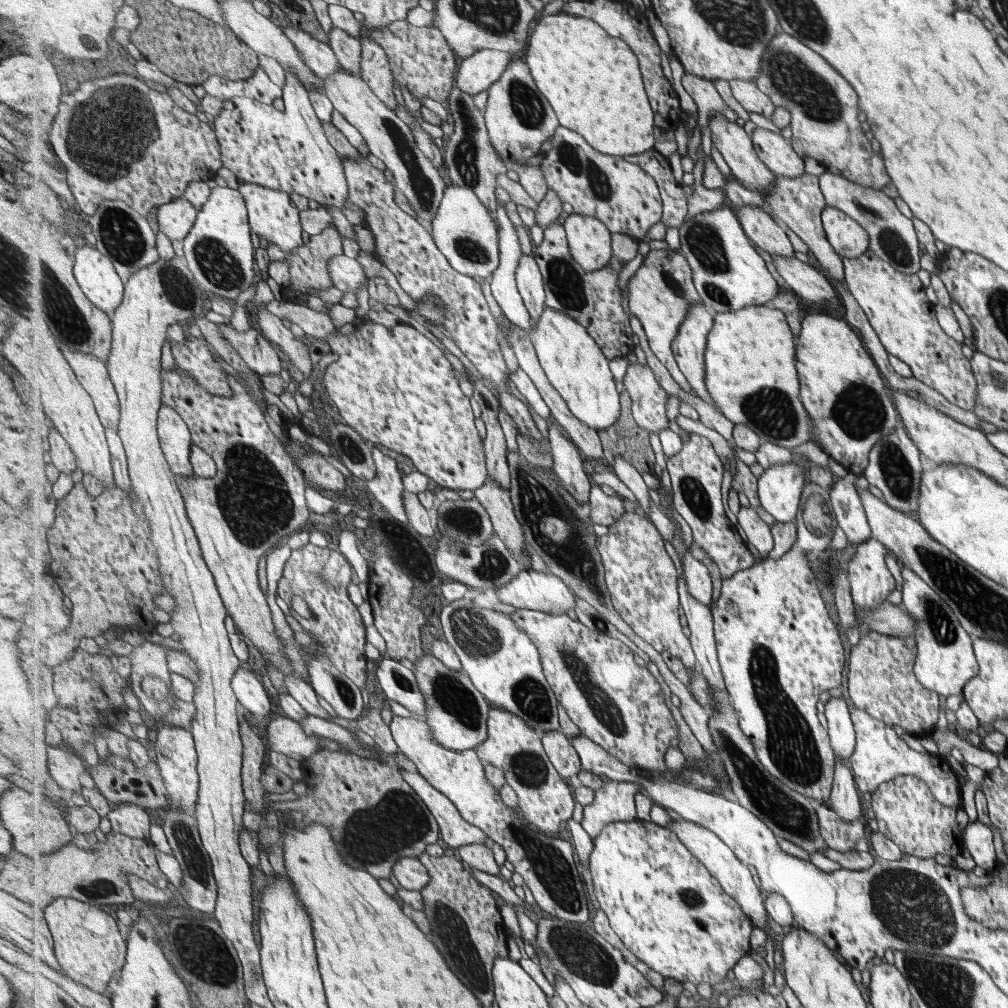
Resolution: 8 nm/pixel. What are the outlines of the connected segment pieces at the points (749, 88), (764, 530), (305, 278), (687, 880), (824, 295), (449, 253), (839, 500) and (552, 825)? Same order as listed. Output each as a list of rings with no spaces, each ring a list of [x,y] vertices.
[[[729,80],[735,98],[749,111],[771,120],[778,107],[754,80]]]
[[[740,507],[737,519],[746,534],[747,543],[753,544],[764,559],[767,559],[769,552],[775,548],[773,534],[771,534],[771,525],[761,518],[756,507]]]
[[[330,226],[319,235],[311,235],[309,241],[299,248],[286,254],[285,258],[290,267],[290,286],[285,291],[287,299],[291,303],[305,305],[309,296],[313,294],[311,290],[327,290],[333,288],[334,282],[331,278],[329,263],[334,256],[343,255],[343,237],[335,226]]]
[[[635,820],[634,822],[613,822],[601,832],[599,837],[592,840],[594,846],[589,856],[589,870],[593,889],[600,908],[608,914],[611,926],[616,934],[623,940],[623,944],[628,950],[631,950],[637,958],[640,958],[647,966],[660,972],[665,978],[674,978],[679,982],[689,981],[695,985],[701,982],[709,982],[711,985],[717,982],[723,982],[727,974],[734,970],[735,965],[743,957],[747,957],[751,952],[749,938],[753,934],[754,921],[742,909],[742,905],[734,899],[722,885],[719,880],[711,875],[709,869],[703,865],[703,862],[695,856],[693,852],[681,840],[679,836],[672,832],[670,828],[660,826],[652,821]]]
[[[771,254],[773,264],[786,284],[816,308],[843,308],[842,298],[833,282],[812,261],[801,262],[795,257]]]
[[[453,184],[447,187],[431,226],[438,247],[461,274],[488,279],[499,268],[501,248],[498,224],[473,187]]]
[[[857,475],[837,479],[830,490],[830,503],[838,525],[848,542],[863,543],[872,538],[872,528],[860,492],[855,487]]]
[[[493,707],[488,720],[487,740],[476,751],[485,765],[492,764],[505,771],[508,783],[519,795],[519,805],[515,806],[515,810],[529,822],[531,828],[553,836],[563,822],[573,818],[574,791],[552,763],[540,733],[531,728],[526,720],[505,709]]]

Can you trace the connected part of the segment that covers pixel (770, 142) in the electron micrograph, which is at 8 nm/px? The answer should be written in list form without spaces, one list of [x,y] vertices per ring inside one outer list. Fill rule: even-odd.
[[[755,128],[751,135],[759,158],[776,175],[797,178],[805,174],[805,160],[795,150],[791,140],[765,128]]]

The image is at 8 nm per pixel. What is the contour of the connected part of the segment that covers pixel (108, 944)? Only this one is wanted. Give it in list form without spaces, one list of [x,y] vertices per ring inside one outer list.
[[[71,897],[58,898],[47,905],[45,909],[46,919],[55,940],[55,952],[64,968],[64,972],[77,982],[88,986],[91,990],[107,994],[105,990],[107,990],[107,985],[113,982],[111,980],[113,974],[117,970],[121,971],[127,960],[128,942],[123,938],[123,934],[117,926],[117,920],[111,914],[107,914],[105,910]]]

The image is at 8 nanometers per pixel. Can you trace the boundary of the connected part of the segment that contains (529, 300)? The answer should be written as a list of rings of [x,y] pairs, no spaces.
[[[533,254],[522,256],[517,271],[517,282],[531,316],[535,322],[539,321],[542,317],[542,312],[545,312],[548,307],[547,291],[543,273]]]

